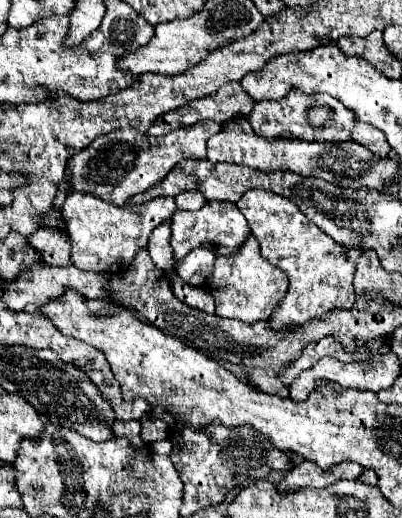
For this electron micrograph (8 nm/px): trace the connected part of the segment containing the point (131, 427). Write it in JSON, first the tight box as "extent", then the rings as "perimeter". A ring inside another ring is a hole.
{"extent":[110,420,146,451],"perimeter":[[[138,420],[115,421],[110,430],[115,437],[127,438],[134,451],[143,448],[146,443],[141,439],[141,425]]]}

